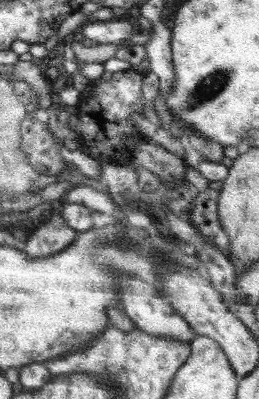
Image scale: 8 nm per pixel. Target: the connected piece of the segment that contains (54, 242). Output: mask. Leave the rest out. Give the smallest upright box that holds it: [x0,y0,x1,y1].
[26,220,80,258]

